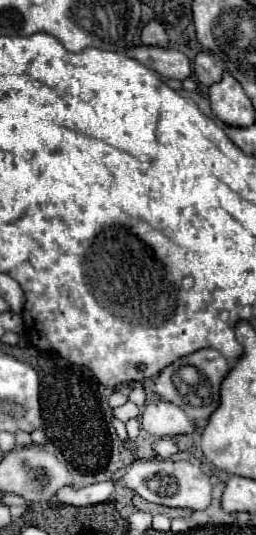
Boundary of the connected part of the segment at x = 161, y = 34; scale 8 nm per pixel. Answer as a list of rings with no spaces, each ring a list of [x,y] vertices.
[[[149,20],[141,30],[141,42],[147,46],[167,46],[167,32],[157,20]]]

